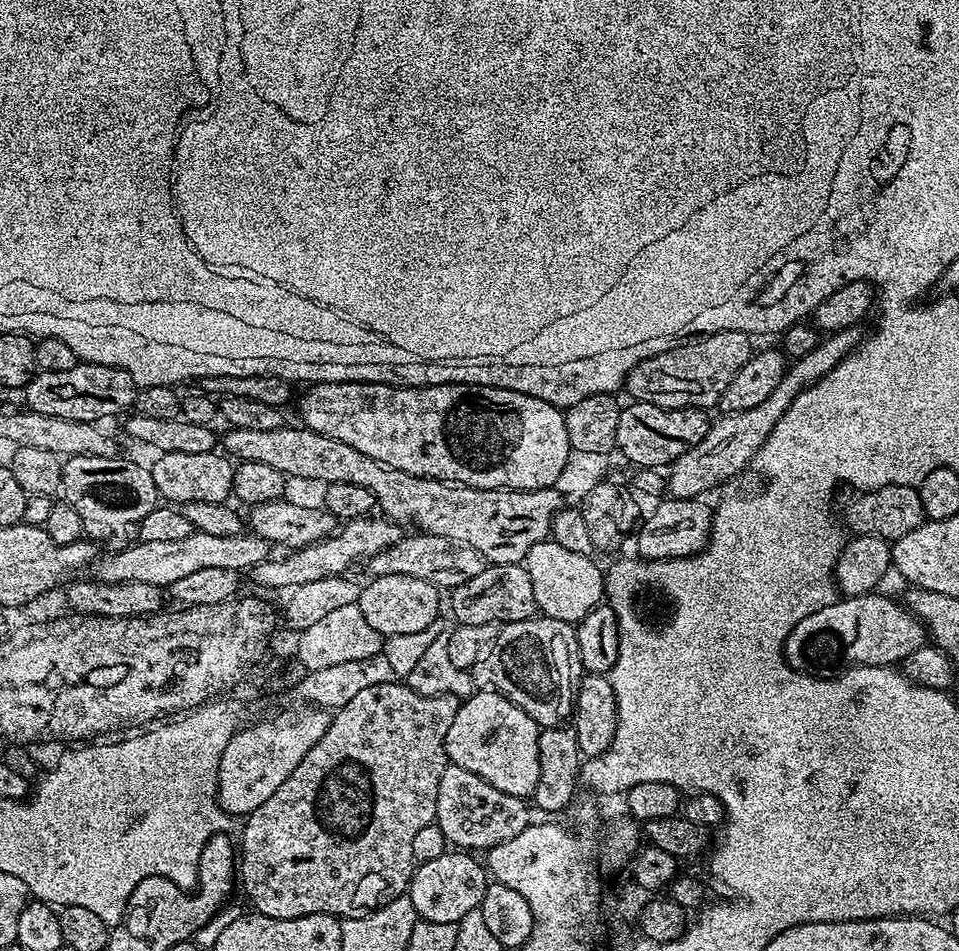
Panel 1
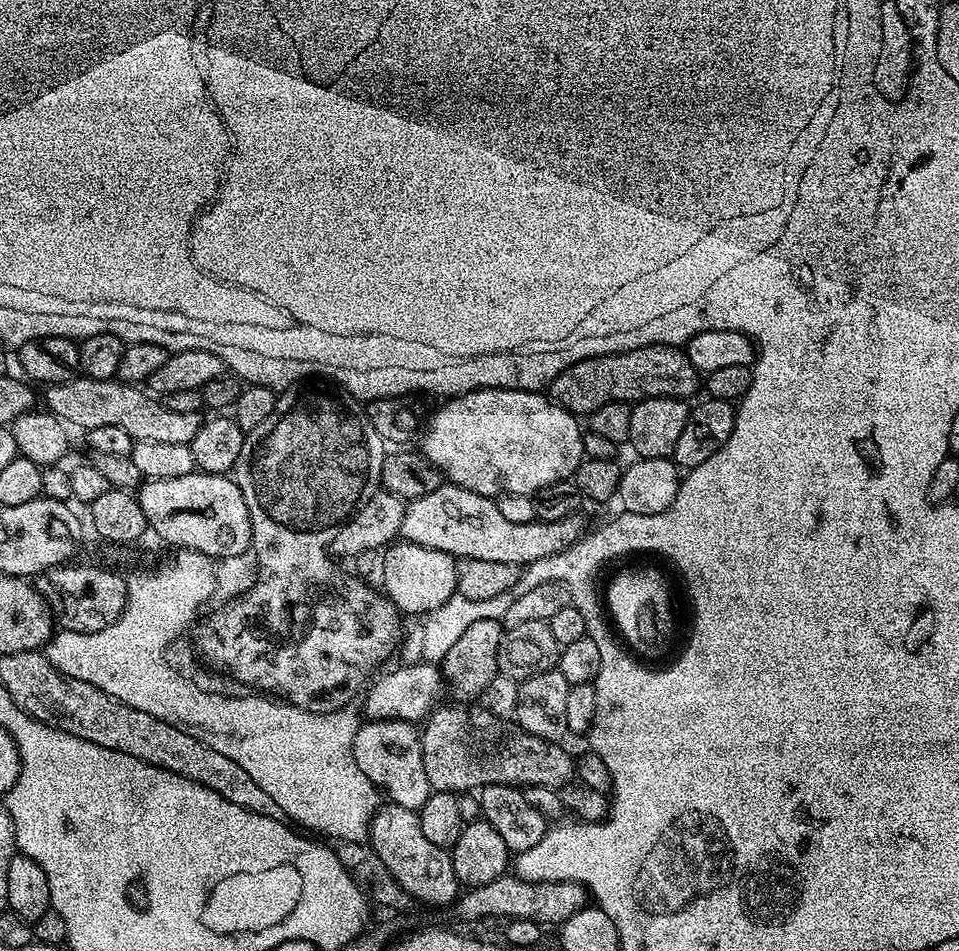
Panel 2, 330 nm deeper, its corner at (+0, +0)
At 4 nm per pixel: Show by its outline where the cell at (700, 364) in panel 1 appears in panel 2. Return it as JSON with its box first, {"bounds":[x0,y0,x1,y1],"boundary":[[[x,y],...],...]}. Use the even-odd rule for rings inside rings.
{"bounds":[546,344,702,418],"boundary":[[[651,344],[629,352],[609,356],[591,356],[576,360],[547,385],[546,392],[553,404],[558,404],[577,418],[587,418],[594,410],[610,402],[633,405],[659,396],[689,398],[702,388],[701,373],[696,371],[683,347],[671,344]]]}

